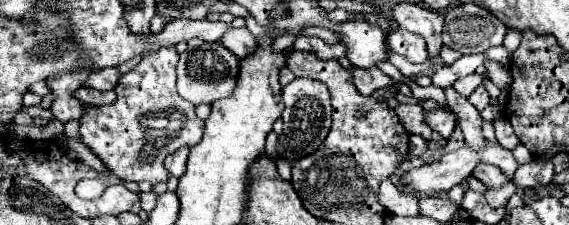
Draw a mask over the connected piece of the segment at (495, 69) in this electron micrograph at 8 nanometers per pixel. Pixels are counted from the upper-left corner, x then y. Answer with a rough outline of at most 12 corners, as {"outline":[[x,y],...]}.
{"outline":[[488,60],[487,77],[500,89],[508,89],[512,75],[508,67]]}

